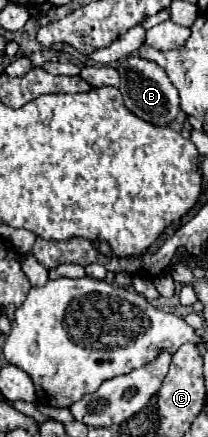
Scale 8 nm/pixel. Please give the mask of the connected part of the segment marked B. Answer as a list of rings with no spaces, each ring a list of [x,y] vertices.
[[[124,57],[118,61],[116,71],[122,77],[120,83],[120,93],[124,99],[124,105],[130,113],[134,113],[136,117],[152,123],[152,125],[160,125],[160,127],[168,127],[178,111],[180,111],[180,95],[176,91],[176,87],[170,83],[168,75],[164,73],[164,69],[160,69],[154,61],[146,61],[142,57]]]

